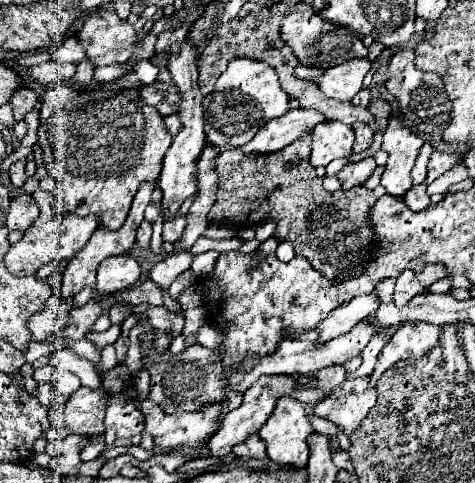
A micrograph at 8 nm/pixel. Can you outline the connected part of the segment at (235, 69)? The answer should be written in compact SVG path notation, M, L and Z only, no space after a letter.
M233 59L217 79L213 93L203 99L205 137L211 145L241 147L251 139L251 129L259 129L271 119L289 111L289 95L281 89L271 65L257 59Z

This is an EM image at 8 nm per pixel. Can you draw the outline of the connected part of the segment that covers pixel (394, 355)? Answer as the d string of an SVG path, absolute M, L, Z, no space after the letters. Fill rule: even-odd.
M405 323L401 325L393 339L385 345L385 349L379 355L377 367L370 375L369 385L375 386L381 375L393 367L401 359L415 359L427 349L435 347L435 341L439 341L439 327L431 323Z

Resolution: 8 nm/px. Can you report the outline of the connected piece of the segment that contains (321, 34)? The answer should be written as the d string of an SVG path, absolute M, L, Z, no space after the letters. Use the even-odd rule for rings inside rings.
M307 3L295 5L295 9L291 9L285 15L281 33L283 33L283 41L287 41L287 45L293 49L293 53L297 55L301 65L329 69L329 67L345 63L353 57L367 57L367 47L361 43L361 39L355 33L345 31L345 27L341 27L341 25L333 25L329 21L323 21L313 11L313 7Z

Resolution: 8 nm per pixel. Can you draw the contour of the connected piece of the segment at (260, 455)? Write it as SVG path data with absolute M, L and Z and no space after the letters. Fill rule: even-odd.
M257 433L250 435L241 445L237 445L233 449L233 453L237 457L249 457L261 460L264 464L269 462L266 454L265 442L258 436Z

